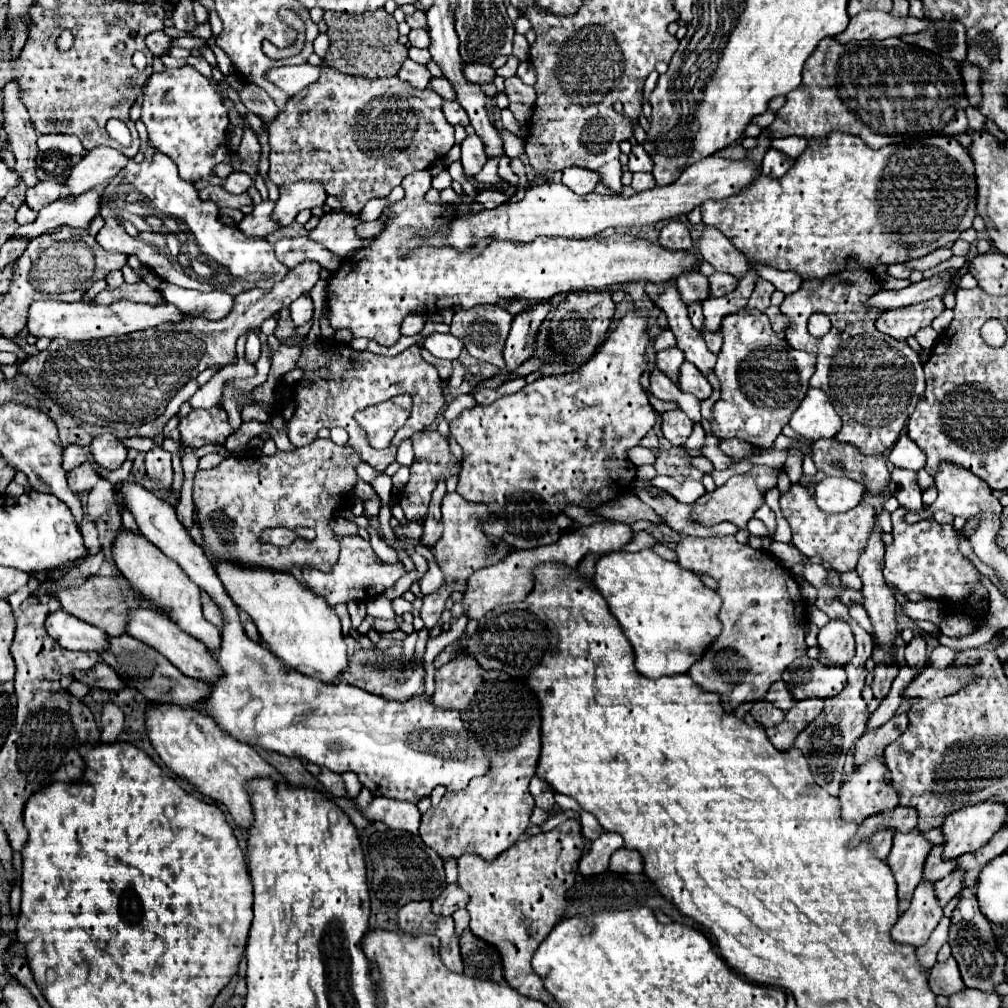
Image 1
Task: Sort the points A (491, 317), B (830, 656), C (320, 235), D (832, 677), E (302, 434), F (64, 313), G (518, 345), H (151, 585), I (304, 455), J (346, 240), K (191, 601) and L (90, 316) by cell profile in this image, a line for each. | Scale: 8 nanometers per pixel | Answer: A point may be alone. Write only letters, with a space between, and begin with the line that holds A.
A
B
C J
D
E
F L
G
H K
I

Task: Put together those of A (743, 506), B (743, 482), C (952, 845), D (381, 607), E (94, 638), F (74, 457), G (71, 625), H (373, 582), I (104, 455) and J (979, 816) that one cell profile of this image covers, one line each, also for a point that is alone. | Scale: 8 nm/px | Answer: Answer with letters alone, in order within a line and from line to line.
A B
C J
D
E G
F
H
I

